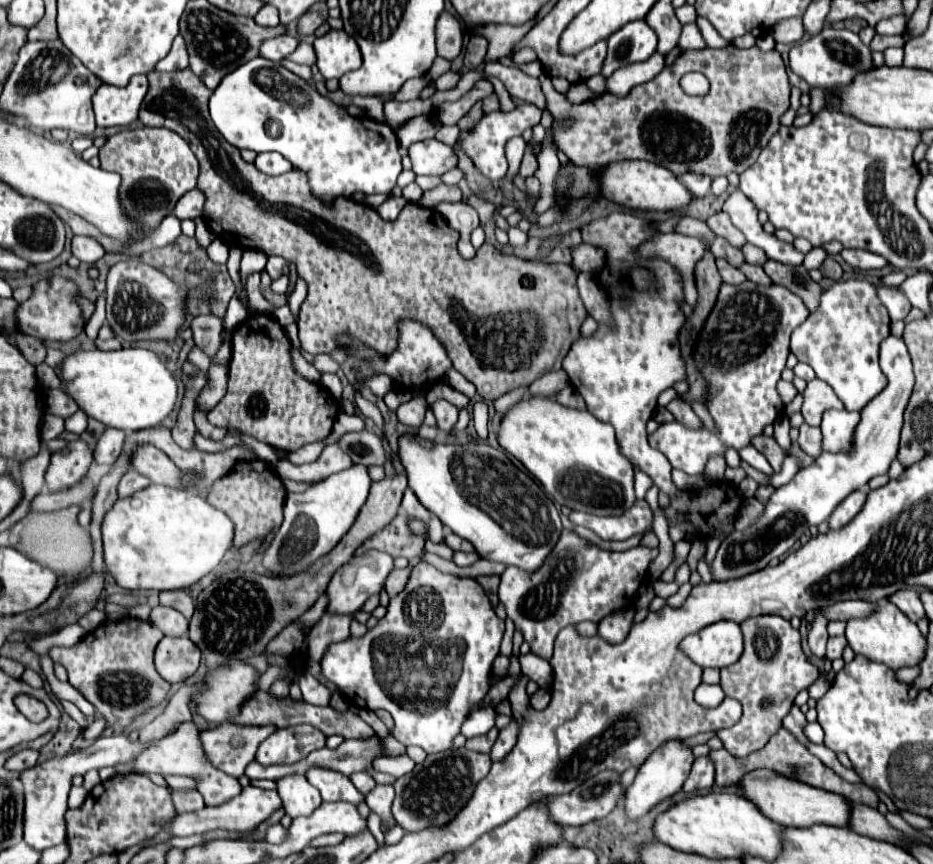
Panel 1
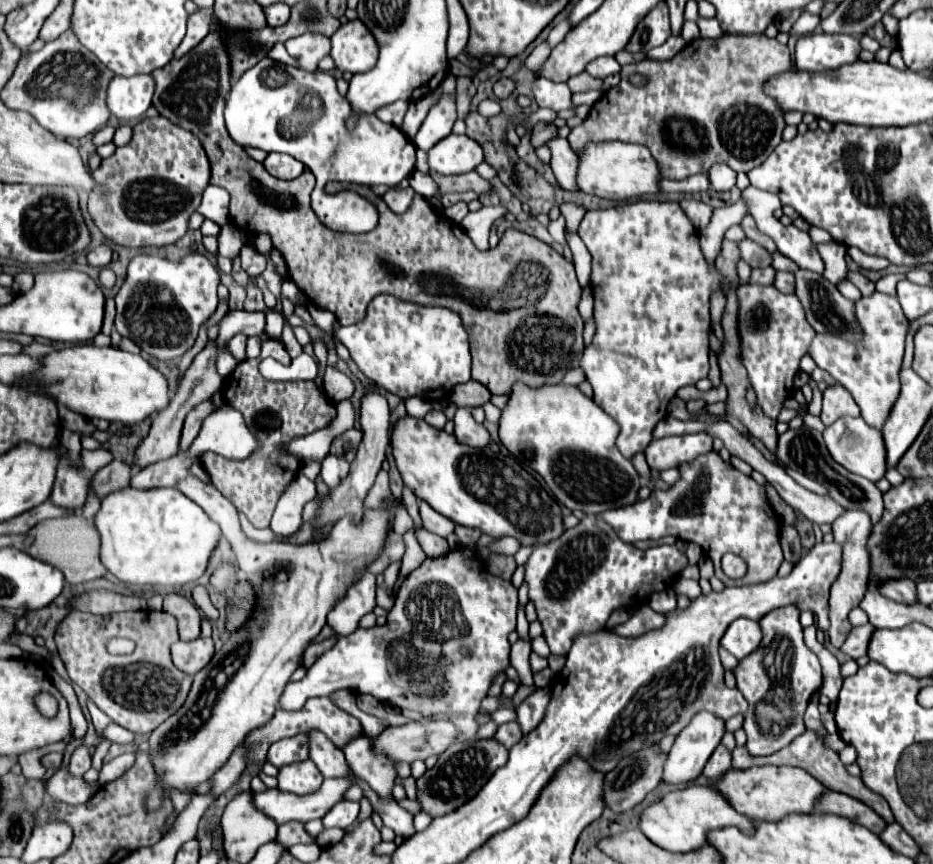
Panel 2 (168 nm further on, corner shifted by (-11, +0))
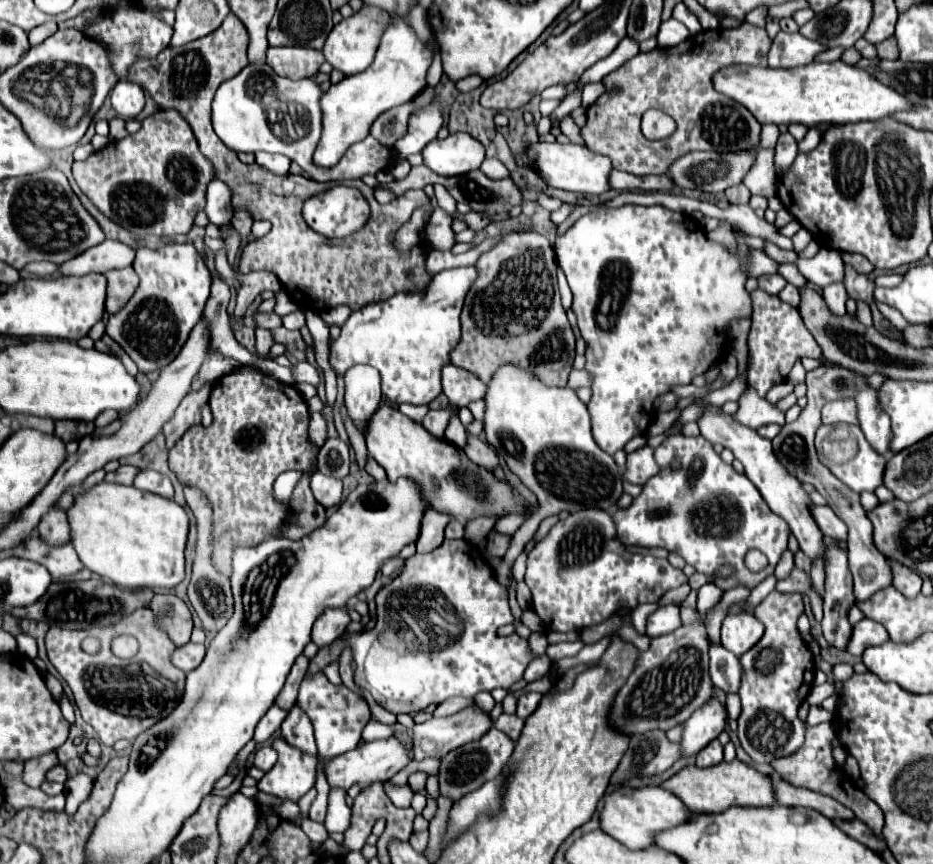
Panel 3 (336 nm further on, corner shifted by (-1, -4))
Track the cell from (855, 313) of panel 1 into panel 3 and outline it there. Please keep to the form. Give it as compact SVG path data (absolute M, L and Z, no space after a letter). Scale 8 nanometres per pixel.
M859 378L857 380L857 416L859 416L859 426L865 434L865 438L869 440L869 444L881 454L881 456L891 456L889 454L889 438L891 436L891 420L889 416L881 410L879 400L877 400L877 392L869 390L865 386L865 380Z

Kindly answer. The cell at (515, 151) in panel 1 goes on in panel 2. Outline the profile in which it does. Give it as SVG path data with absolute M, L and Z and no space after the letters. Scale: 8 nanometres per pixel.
M538 122L533 127L533 135L531 137L531 144L533 147L540 147L545 145L549 140L558 137L558 129L552 122Z

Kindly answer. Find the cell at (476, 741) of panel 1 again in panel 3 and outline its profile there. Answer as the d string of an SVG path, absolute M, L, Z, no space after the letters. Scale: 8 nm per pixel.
M501 714L497 720L495 720L495 728L505 732L511 740L517 740L521 730L523 730L523 720L517 718L517 714Z

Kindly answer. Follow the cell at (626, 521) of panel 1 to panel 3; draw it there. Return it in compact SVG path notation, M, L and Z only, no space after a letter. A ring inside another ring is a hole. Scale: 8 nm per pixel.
M673 434L655 448L655 460L661 466L661 472L645 482L643 492L627 510L617 510L613 514L617 536L625 546L667 548L669 552L677 552L687 564L695 566L697 572L709 576L721 566L731 566L733 574L729 578L717 576L715 580L723 590L739 584L753 590L773 574L781 554L787 550L791 530L783 518L769 510L759 490L745 478L745 474L737 474L731 464L725 464L703 436L689 438ZM677 456L683 466L681 470L671 470L669 464ZM749 550L761 550L769 560L757 574L749 572L743 562Z

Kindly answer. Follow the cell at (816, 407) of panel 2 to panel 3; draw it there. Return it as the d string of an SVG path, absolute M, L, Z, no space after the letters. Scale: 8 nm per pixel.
M799 358L789 373L788 380L795 386L800 382L805 381L806 370L804 369L801 359Z

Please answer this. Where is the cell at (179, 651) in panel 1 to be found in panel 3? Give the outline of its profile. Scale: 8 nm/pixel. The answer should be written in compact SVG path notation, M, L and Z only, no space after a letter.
M189 642L189 644L185 644L173 652L173 664L177 668L181 668L183 672L197 668L203 662L203 658L205 658L205 646L203 644Z

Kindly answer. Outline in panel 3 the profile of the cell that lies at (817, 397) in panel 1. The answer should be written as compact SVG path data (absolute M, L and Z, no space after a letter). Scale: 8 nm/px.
M837 400L823 406L823 424L857 424L857 404L855 400Z

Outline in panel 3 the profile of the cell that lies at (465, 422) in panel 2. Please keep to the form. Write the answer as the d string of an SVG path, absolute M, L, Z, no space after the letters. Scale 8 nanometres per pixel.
M477 436L469 438L465 454L473 462L477 462L477 466L485 466L487 470L495 470L499 466L499 458L497 458L495 450L487 442L481 442Z

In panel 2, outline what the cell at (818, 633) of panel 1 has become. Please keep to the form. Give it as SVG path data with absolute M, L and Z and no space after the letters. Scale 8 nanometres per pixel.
M845 510L835 522L833 522L833 536L835 536L835 542L843 544L843 568L841 568L841 574L837 578L837 582L831 586L831 598L829 598L829 642L839 648L849 630L851 630L851 624L847 620L847 614L859 606L859 602L863 600L865 592L867 592L867 574L869 574L869 554L867 554L867 548L865 548L865 542L867 542L867 536L871 532L871 518L865 510Z

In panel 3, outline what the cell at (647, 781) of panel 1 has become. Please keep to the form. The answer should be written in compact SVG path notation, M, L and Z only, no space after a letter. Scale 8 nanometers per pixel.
M713 698L713 702L707 702L705 706L701 706L701 710L695 710L685 722L681 754L697 754L725 730L725 722L727 708L719 702L719 698Z

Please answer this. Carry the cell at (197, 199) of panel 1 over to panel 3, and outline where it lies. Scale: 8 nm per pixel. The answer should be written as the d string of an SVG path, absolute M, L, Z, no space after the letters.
M213 180L207 188L207 206L205 212L215 226L225 226L233 218L233 204L231 204L231 194L229 186L221 180Z

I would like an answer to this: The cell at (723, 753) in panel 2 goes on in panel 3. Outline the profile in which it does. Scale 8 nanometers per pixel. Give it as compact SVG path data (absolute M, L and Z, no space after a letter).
M713 740L713 742L709 742L709 746L705 746L705 750L701 750L701 752L697 754L695 764L697 764L699 768L707 768L707 766L719 764L721 760L723 760L723 746L721 746L719 740Z

